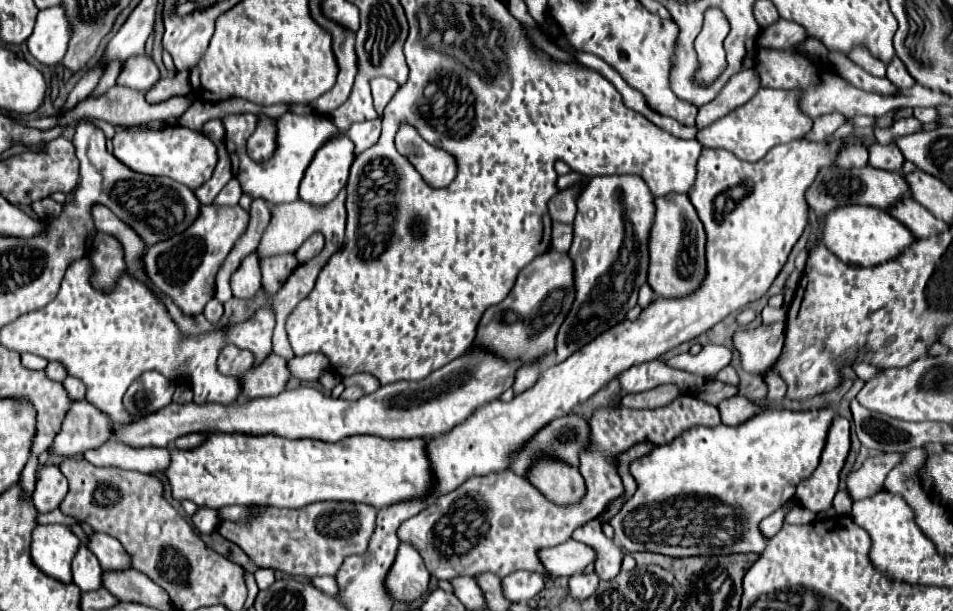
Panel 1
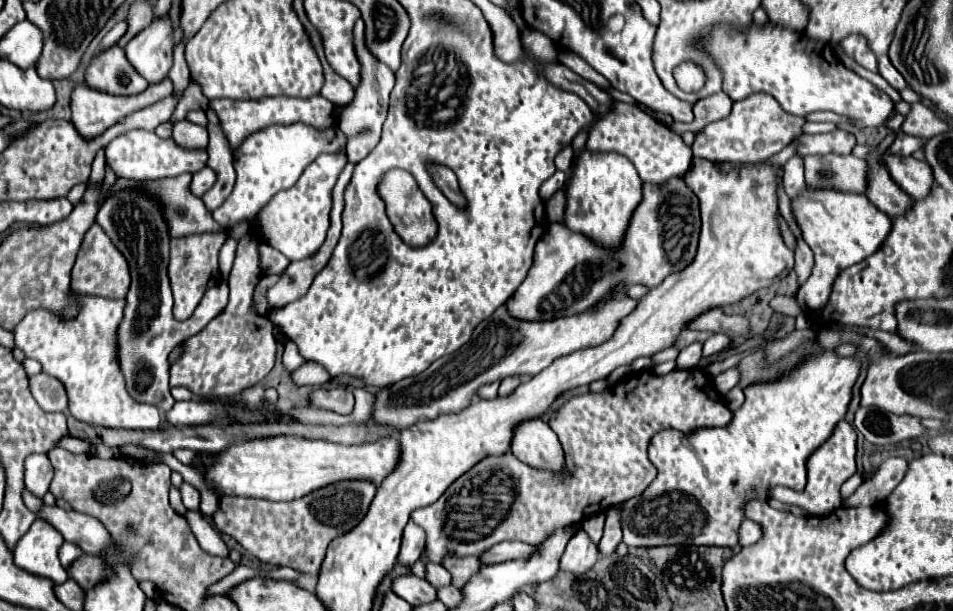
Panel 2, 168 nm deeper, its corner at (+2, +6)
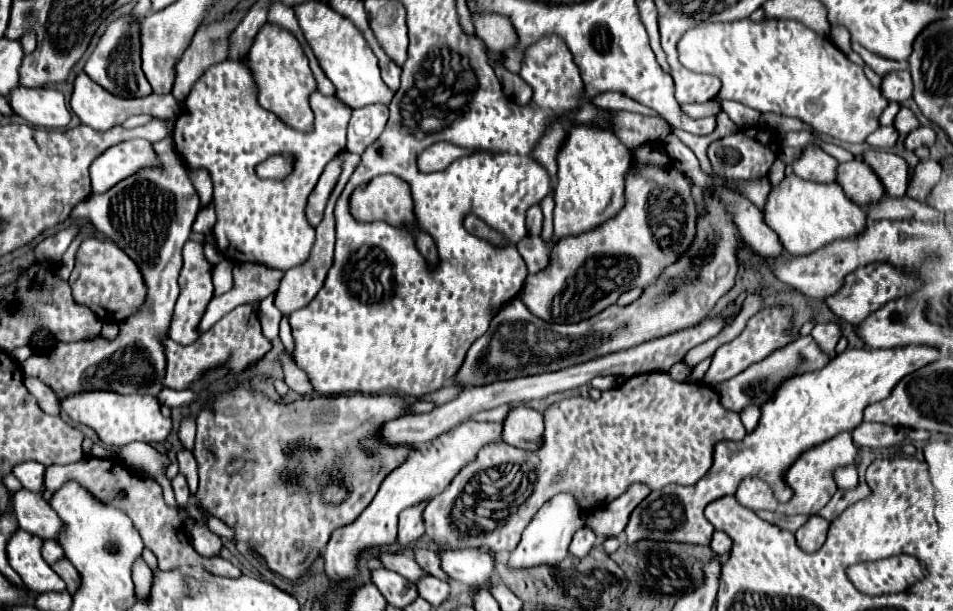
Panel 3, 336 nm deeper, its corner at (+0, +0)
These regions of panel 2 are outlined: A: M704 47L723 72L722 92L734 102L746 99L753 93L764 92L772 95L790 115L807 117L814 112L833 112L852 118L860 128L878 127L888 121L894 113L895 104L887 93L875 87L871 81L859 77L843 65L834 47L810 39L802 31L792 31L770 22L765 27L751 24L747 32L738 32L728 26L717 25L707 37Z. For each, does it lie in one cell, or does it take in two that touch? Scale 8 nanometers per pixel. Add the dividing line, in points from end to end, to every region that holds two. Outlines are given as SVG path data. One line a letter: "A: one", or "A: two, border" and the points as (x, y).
A: one

